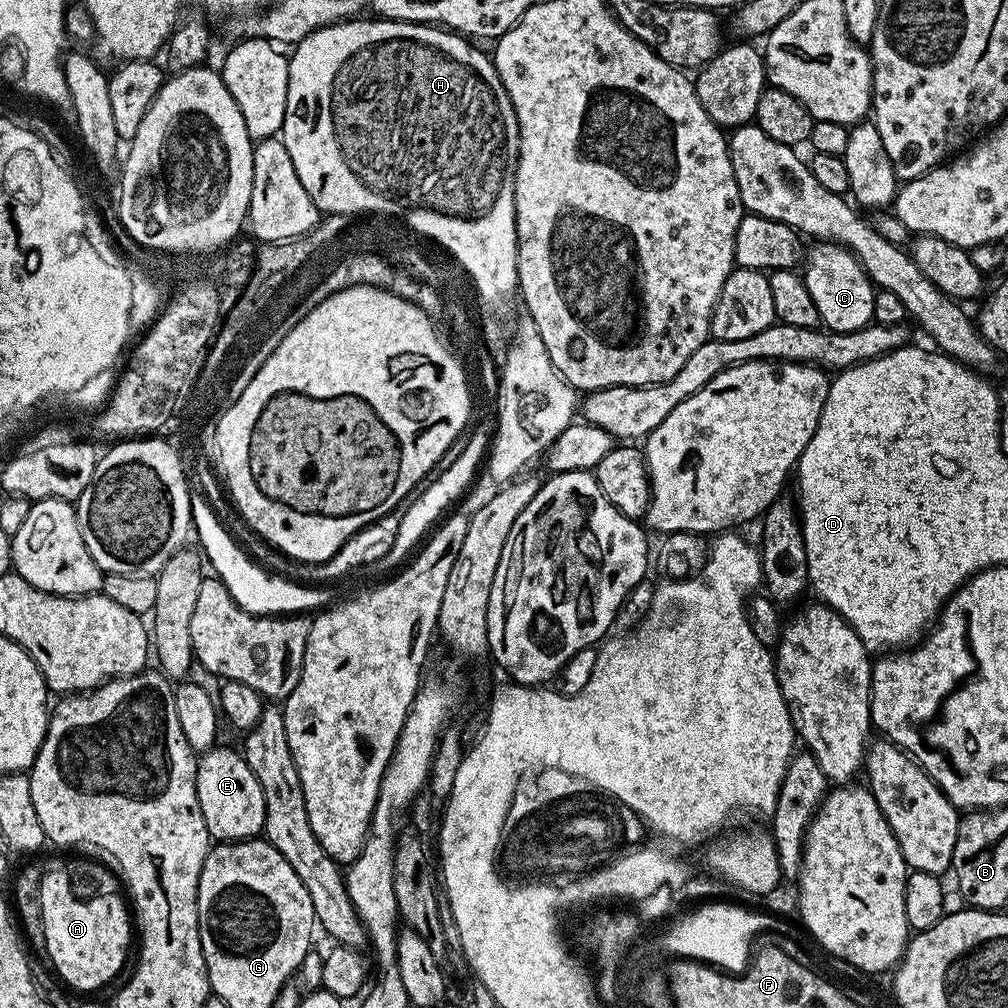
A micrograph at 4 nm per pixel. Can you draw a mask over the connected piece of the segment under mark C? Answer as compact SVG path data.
M816 242L813 245L809 252L807 249L808 265L802 268L802 275L806 290L810 290L810 298L814 298L814 306L818 306L823 327L829 332L853 332L873 323L876 292L856 255L831 242Z

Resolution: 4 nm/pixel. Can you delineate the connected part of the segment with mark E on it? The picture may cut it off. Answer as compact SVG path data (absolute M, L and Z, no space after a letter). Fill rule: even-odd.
M213 746L199 757L196 765L196 793L198 794L198 806L202 810L202 818L208 827L209 837L220 842L233 840L250 840L259 837L264 830L264 795L262 786L250 770L250 766L244 761L243 755L232 748L220 748Z

